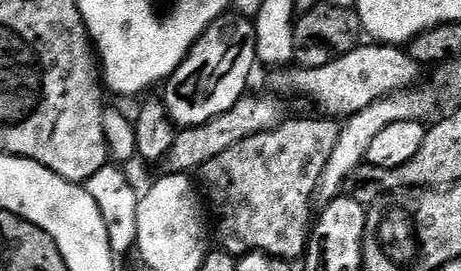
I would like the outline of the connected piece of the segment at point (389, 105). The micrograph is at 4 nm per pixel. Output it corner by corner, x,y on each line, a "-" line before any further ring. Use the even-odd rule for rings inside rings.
411,88
389,98
382,98
373,102
368,108
351,115
342,126
342,132
336,140
336,148
332,148
332,156
322,173
320,194
323,199
339,197
340,191
347,185
347,178
358,166
366,162
366,153
372,144
373,138
389,124
398,122
411,122
426,120
438,104
437,94
428,89
-
340,189
340,190
338,190

